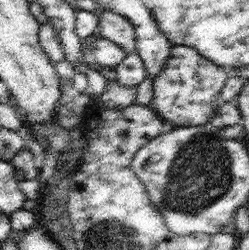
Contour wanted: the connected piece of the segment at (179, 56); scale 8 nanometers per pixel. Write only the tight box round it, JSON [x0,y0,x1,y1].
[150,45,230,127]

